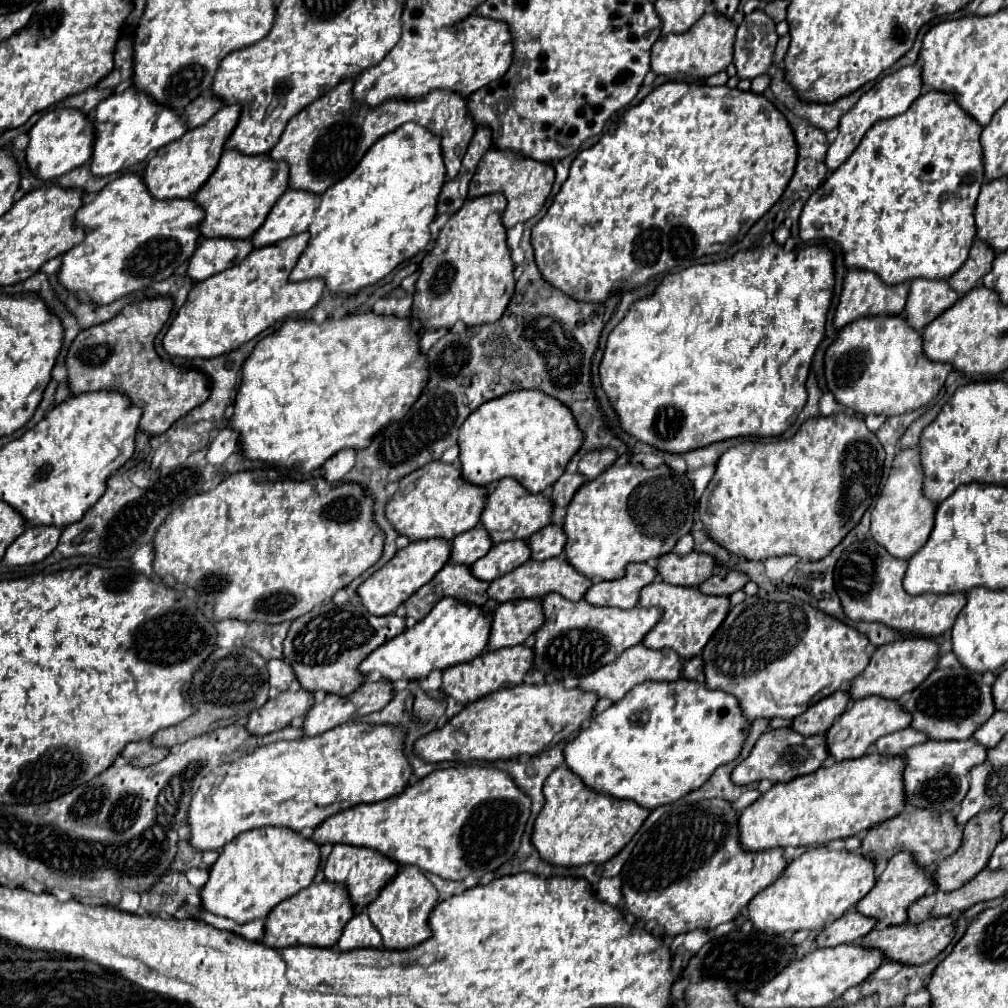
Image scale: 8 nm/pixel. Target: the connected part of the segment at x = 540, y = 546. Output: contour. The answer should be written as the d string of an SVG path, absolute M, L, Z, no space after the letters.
M550 524L542 530L538 530L536 534L532 534L528 538L528 544L532 548L532 558L534 560L546 560L546 558L554 558L560 556L564 546L566 546L566 534L562 530L562 526Z

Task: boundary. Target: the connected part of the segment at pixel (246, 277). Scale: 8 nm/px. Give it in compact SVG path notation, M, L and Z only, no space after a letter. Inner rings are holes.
M304 232L272 246L256 248L240 264L196 282L164 336L164 350L178 358L216 358L250 342L282 316L308 312L322 298L324 282L320 278L290 282L290 272L308 240L310 234Z

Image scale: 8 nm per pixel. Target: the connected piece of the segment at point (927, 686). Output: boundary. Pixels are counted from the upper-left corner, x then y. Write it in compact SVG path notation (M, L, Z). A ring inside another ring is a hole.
M964 666L934 670L904 704L912 712L912 728L926 732L932 740L968 740L994 712L992 686L982 682L982 674L974 674Z

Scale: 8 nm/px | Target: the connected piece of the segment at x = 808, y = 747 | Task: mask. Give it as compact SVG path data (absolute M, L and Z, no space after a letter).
M788 728L768 730L756 742L752 754L742 764L736 766L736 770L732 772L732 782L736 782L738 786L760 782L764 778L768 778L772 782L788 782L796 776L804 776L804 774L814 772L816 768L820 768L824 764L824 760L828 756L830 754L828 754L828 746L826 746L826 736L822 736L822 734L814 734L814 736L806 738L806 736L802 736L794 730L788 730Z

